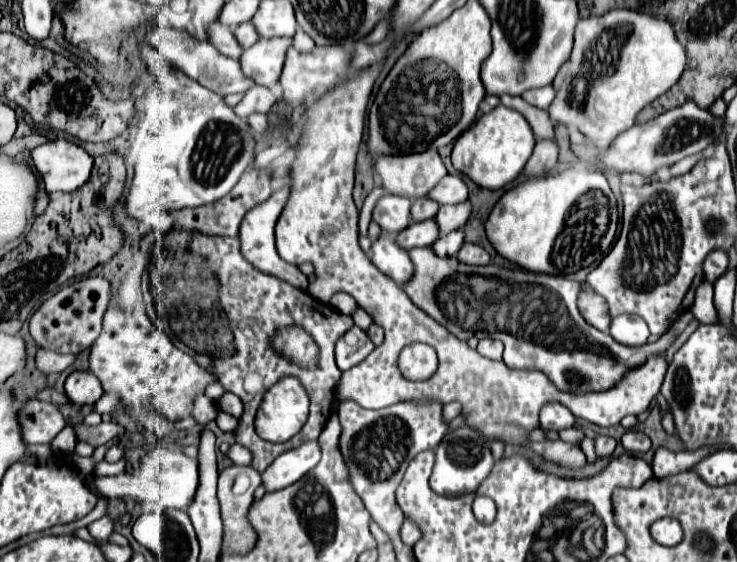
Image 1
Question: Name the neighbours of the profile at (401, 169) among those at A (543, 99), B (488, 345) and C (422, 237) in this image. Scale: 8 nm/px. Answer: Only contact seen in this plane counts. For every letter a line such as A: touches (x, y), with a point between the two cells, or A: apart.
A: apart
B: apart
C: apart

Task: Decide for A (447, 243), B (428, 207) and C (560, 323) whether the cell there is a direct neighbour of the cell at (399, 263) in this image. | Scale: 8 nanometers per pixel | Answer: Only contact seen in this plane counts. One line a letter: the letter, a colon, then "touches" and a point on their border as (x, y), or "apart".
A: apart
B: apart
C: touches (412, 267)

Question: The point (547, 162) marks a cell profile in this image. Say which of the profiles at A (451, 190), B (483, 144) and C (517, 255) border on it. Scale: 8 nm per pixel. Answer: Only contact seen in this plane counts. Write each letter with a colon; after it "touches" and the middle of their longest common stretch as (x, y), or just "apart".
A: apart
B: touches (529, 157)
C: touches (535, 177)

